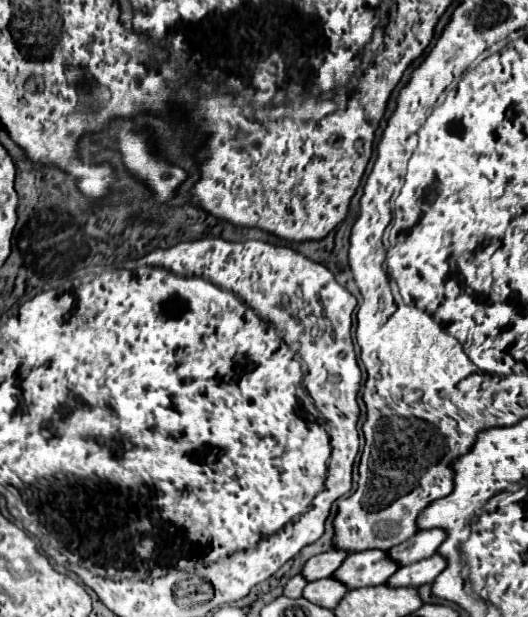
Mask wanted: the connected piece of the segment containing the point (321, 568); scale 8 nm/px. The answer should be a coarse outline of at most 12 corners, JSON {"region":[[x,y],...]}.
{"region":[[348,552],[316,554],[304,564],[306,582],[330,578]]}

